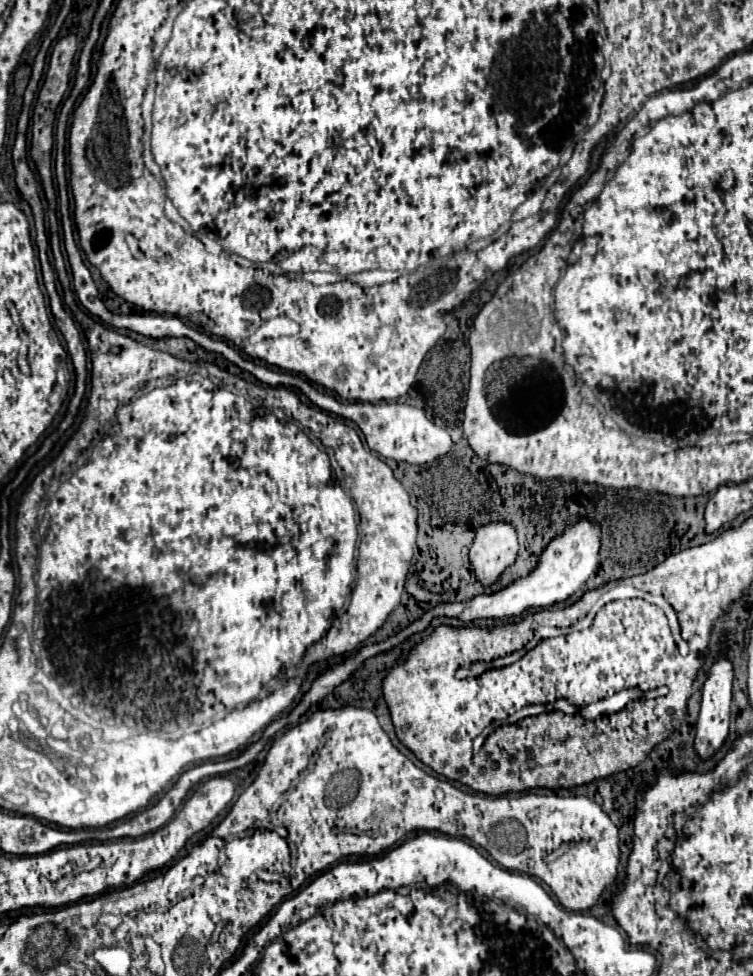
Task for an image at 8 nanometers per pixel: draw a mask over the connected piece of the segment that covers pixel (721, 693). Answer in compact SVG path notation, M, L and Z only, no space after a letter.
M722 656L712 668L710 668L710 676L702 688L702 710L700 710L700 718L696 724L696 740L694 740L694 750L696 756L700 760L708 760L712 758L716 752L720 752L720 748L724 746L726 738L728 738L728 726L730 726L730 702L732 702L732 662L726 660L726 656Z

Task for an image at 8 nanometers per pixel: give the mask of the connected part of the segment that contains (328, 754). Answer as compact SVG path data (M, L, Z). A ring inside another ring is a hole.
M340 706L340 708L318 710L318 712L312 714L312 718L308 718L306 722L298 724L296 728L288 728L282 736L278 736L278 738L272 742L272 746L270 746L270 750L268 750L268 754L266 754L266 758L264 758L264 762L262 762L262 766L260 766L260 770L258 770L254 782L250 784L250 788L248 788L244 794L240 794L240 798L236 800L236 804L232 806L232 810L226 814L226 818L216 826L216 830L220 828L220 830L226 830L226 834L228 834L228 828L242 828L242 814L250 814L250 828L254 828L258 820L268 818L270 808L274 806L274 802L278 800L278 796L282 796L284 792L288 792L290 786L294 786L292 790L294 790L294 796L298 798L298 802L296 802L298 806L296 806L294 802L290 802L290 808L294 808L294 814L292 814L292 810L290 810L290 814L288 814L290 822L286 822L286 828L288 828L288 832L290 832L290 840L294 840L294 844L302 848L302 852L298 852L298 864L296 864L296 872L294 872L292 882L294 882L294 880L296 880L296 882L306 882L312 874L316 876L316 874L324 872L326 868L330 868L332 864L344 860L346 856L378 856L378 854L386 852L388 848L396 846L400 840L404 840L406 834L416 832L416 830L436 830L436 832L442 832L442 834L448 834L448 836L460 836L460 832L462 832L462 828L464 828L464 838L468 838L468 840L474 842L476 846L482 846L482 848L484 848L484 850L486 850L486 852L488 852L500 866L504 866L506 870L524 872L524 874L528 874L528 876L534 876L534 878L544 880L544 882L552 888L552 892L558 896L560 904L562 904L564 908L568 908L568 910L588 910L588 908L592 908L592 906L600 900L600 896L602 896L606 890L612 890L612 888L616 888L616 884L618 884L618 866L620 866L620 856L622 856L622 854L620 854L618 828L616 828L616 824L610 820L610 816L608 816L596 802L588 800L586 796L570 796L570 798L562 798L562 796L538 796L538 794L494 796L494 798L492 798L492 796L482 796L482 794L464 792L464 790L460 790L460 788L454 788L450 782L446 782L446 780L436 780L434 776L426 774L426 772L424 772L422 768L418 768L412 760L408 760L396 746L392 746L390 738L386 736L386 732L382 730L382 726L378 724L376 714L374 714L372 710L366 710L366 708Z

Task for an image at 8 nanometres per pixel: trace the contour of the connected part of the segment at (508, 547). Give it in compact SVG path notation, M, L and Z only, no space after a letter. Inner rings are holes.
M498 520L478 526L470 548L470 562L476 578L482 584L492 584L502 570L516 560L516 552L518 534L510 522Z

